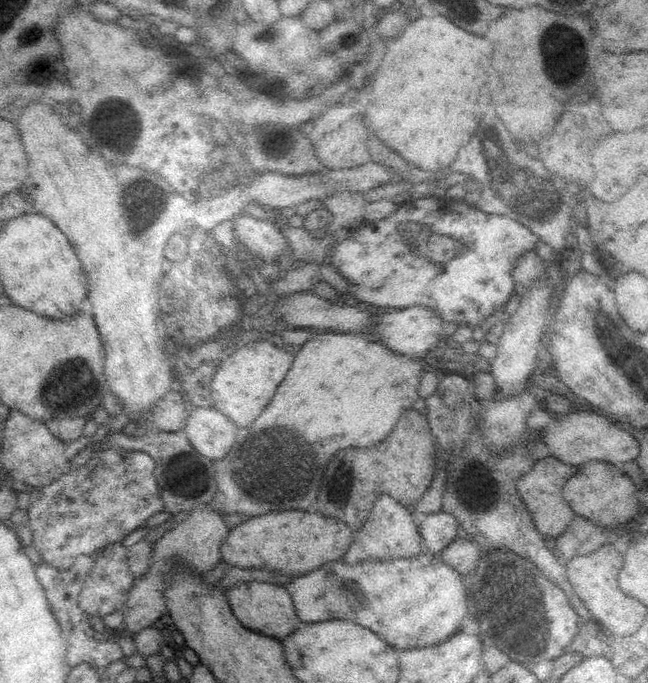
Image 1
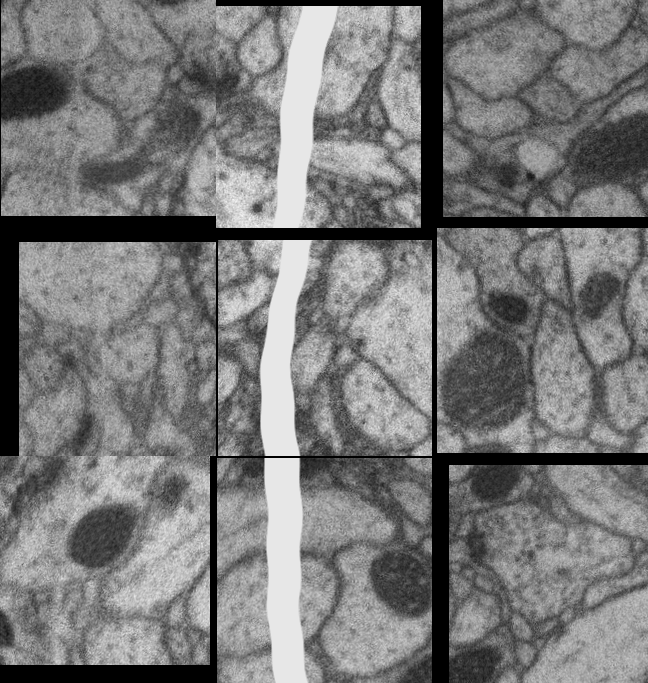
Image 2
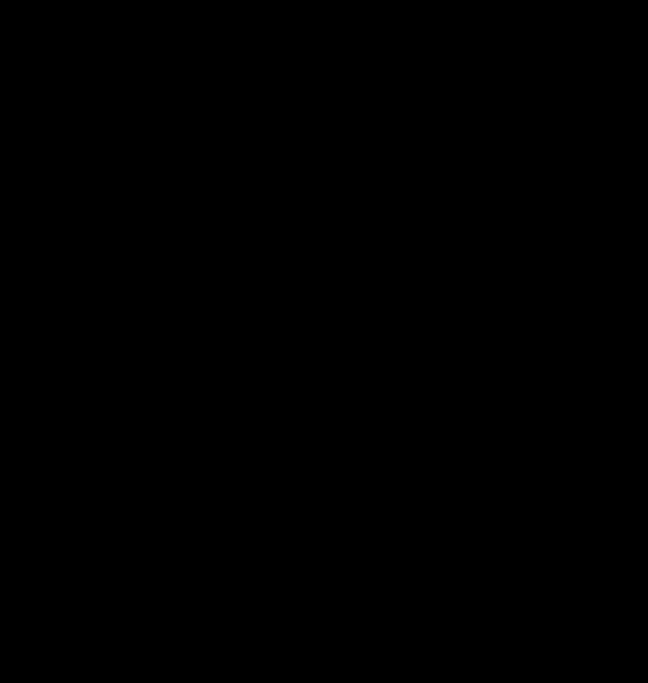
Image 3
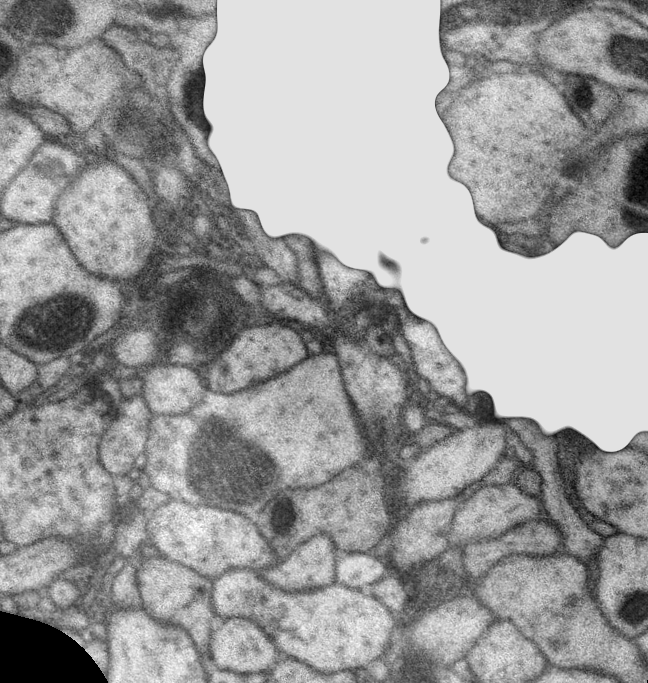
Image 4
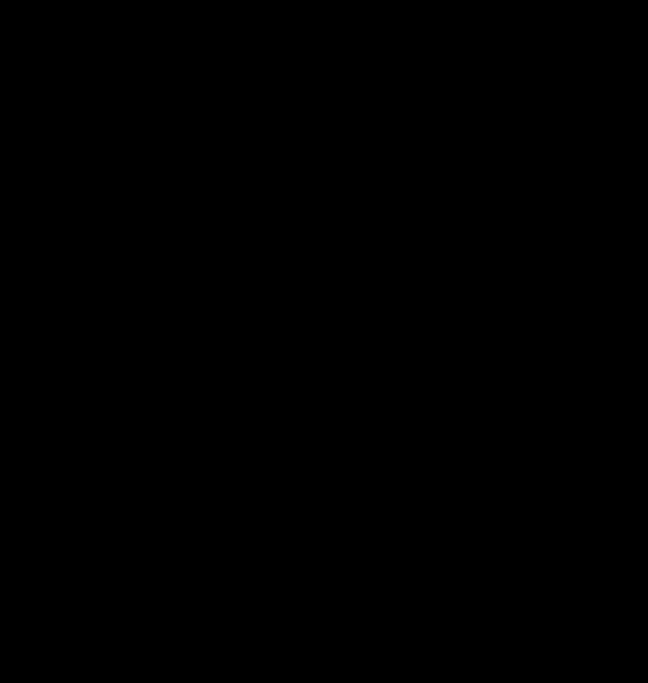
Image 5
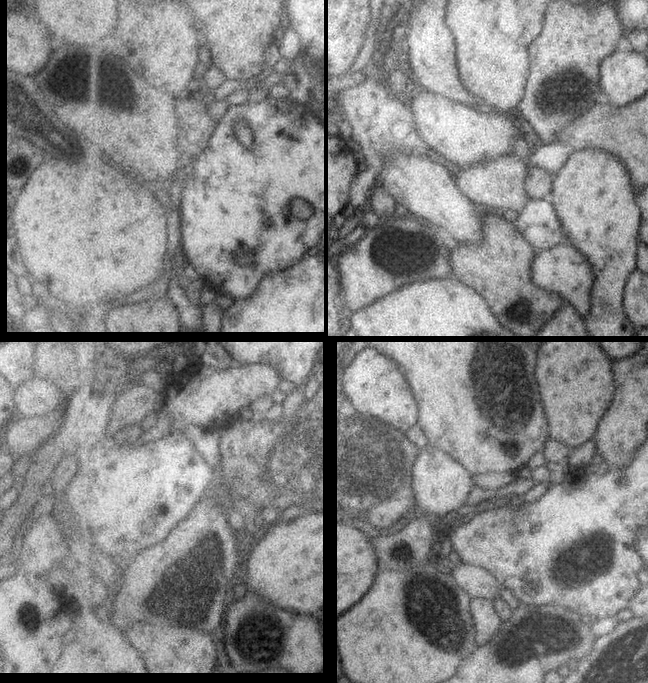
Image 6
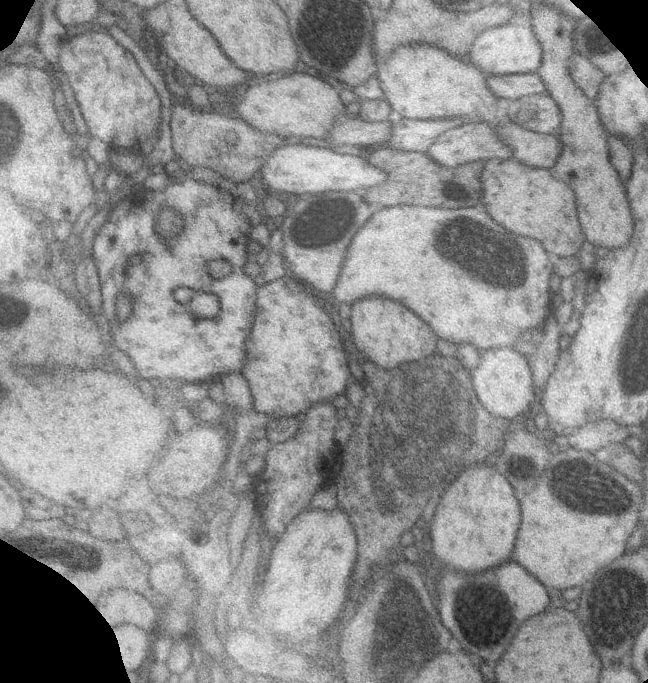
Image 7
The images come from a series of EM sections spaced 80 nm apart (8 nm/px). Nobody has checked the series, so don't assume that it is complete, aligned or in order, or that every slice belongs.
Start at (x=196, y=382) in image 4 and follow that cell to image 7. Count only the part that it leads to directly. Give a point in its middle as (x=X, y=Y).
(x=505, y=383)

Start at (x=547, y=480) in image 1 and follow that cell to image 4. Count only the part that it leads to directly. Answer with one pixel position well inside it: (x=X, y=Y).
(x=538, y=540)

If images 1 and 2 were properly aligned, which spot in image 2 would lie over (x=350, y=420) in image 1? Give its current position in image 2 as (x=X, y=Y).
(x=448, y=296)

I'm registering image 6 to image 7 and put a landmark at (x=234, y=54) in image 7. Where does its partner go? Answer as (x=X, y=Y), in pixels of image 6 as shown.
(x=460, y=68)

